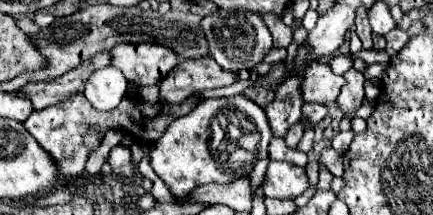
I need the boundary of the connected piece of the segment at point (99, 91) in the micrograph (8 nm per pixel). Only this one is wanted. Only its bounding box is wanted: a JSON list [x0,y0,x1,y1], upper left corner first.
[84,66,128,112]

